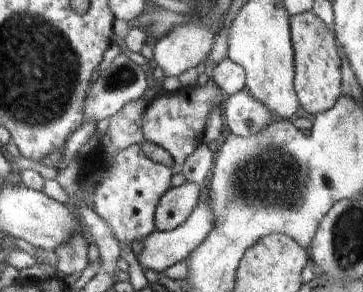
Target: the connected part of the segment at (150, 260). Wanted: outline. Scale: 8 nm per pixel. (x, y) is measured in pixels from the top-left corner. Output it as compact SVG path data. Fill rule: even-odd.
M209 197L201 198L198 206L194 208L193 214L181 227L165 232L156 230L151 236L147 236L144 248L139 254L138 262L143 269L149 268L153 272L164 271L176 262L185 260L189 256L189 252L193 252L193 248L197 248L207 238L207 234L213 230L213 226L215 226L215 216L213 216L213 210L209 206Z

